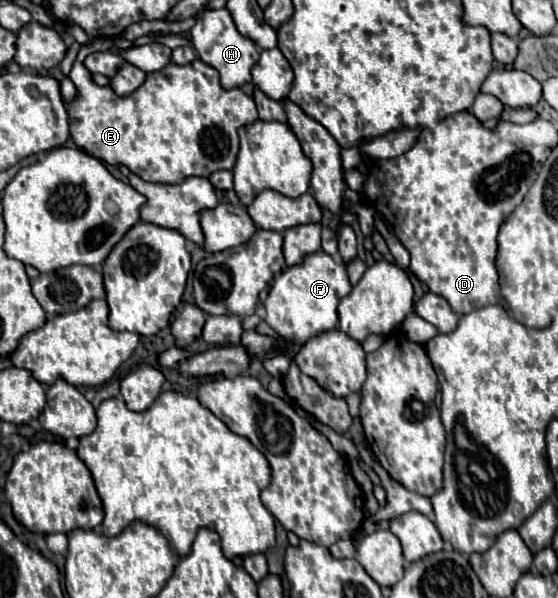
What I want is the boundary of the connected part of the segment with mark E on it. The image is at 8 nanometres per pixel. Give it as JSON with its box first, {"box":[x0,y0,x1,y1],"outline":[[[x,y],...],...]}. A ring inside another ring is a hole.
{"box":[67,38,257,184],"outline":[[[94,38],[91,46],[81,46],[81,52],[78,52],[77,60],[69,72],[69,78],[77,86],[75,100],[67,104],[71,138],[77,148],[85,150],[87,154],[109,166],[123,164],[147,182],[177,184],[189,176],[207,178],[217,170],[231,170],[239,152],[237,128],[257,120],[257,108],[253,98],[247,96],[241,88],[225,90],[219,82],[219,72],[213,66],[205,64],[201,58],[185,66],[171,62],[165,68],[147,74],[147,80],[133,94],[117,96],[111,86],[97,86],[93,82],[93,74],[83,66],[89,52],[108,51],[112,47],[110,38]]]}

